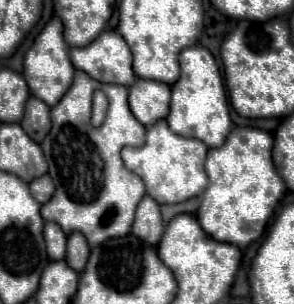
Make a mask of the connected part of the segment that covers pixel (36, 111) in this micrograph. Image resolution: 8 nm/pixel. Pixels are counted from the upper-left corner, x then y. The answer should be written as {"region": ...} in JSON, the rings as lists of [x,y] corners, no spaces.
{"region":[[[30,96],[30,100],[26,102],[26,114],[20,124],[22,128],[26,128],[26,134],[34,142],[42,142],[44,136],[50,132],[50,106]]]}

